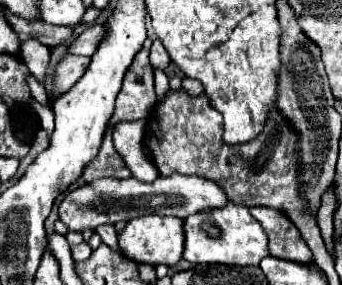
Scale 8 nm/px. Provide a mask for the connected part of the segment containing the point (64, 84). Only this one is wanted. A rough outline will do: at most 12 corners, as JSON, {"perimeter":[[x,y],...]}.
{"perimeter":[[66,55],[56,69],[56,93],[66,93],[90,57]]}

